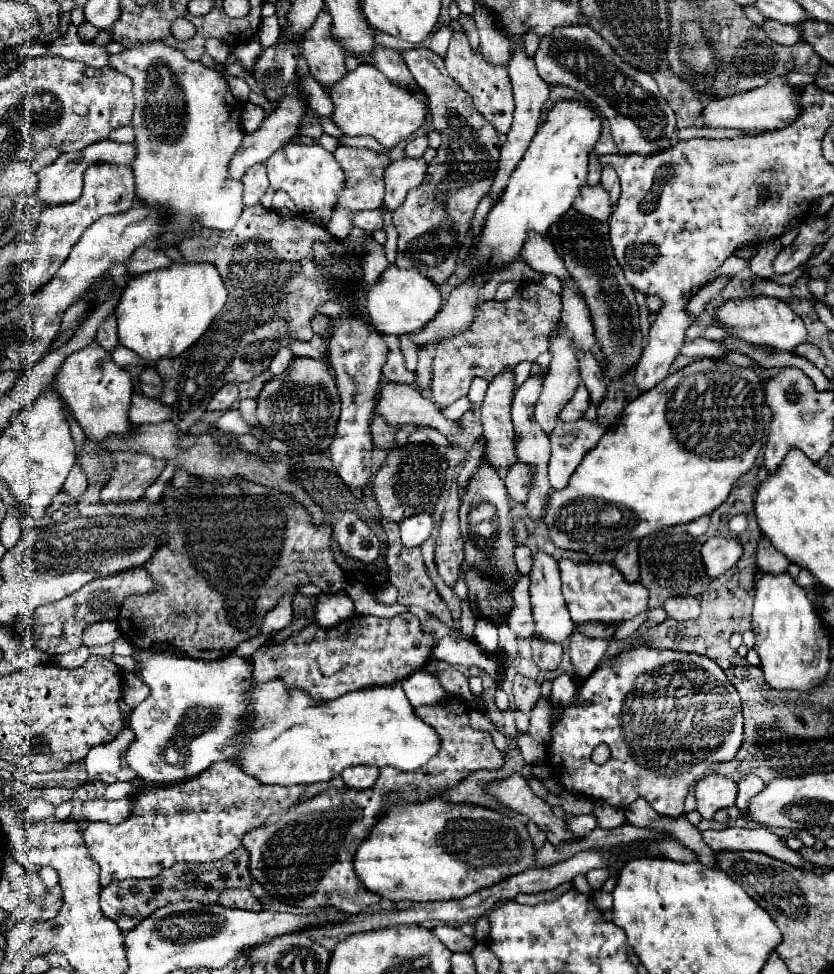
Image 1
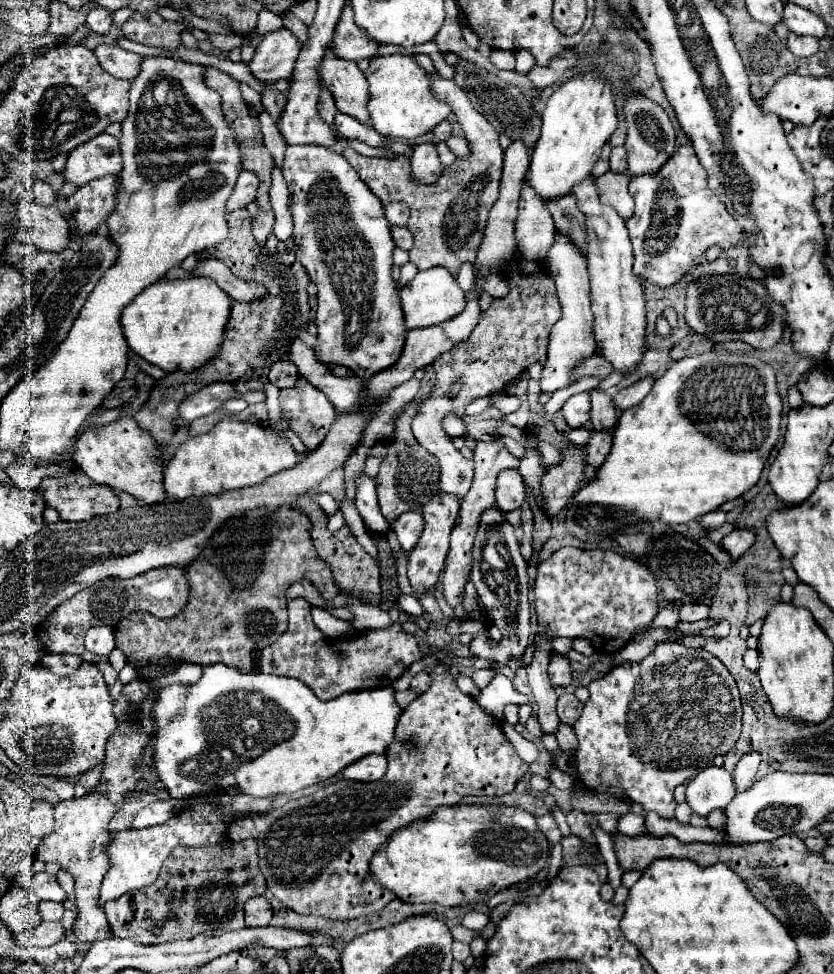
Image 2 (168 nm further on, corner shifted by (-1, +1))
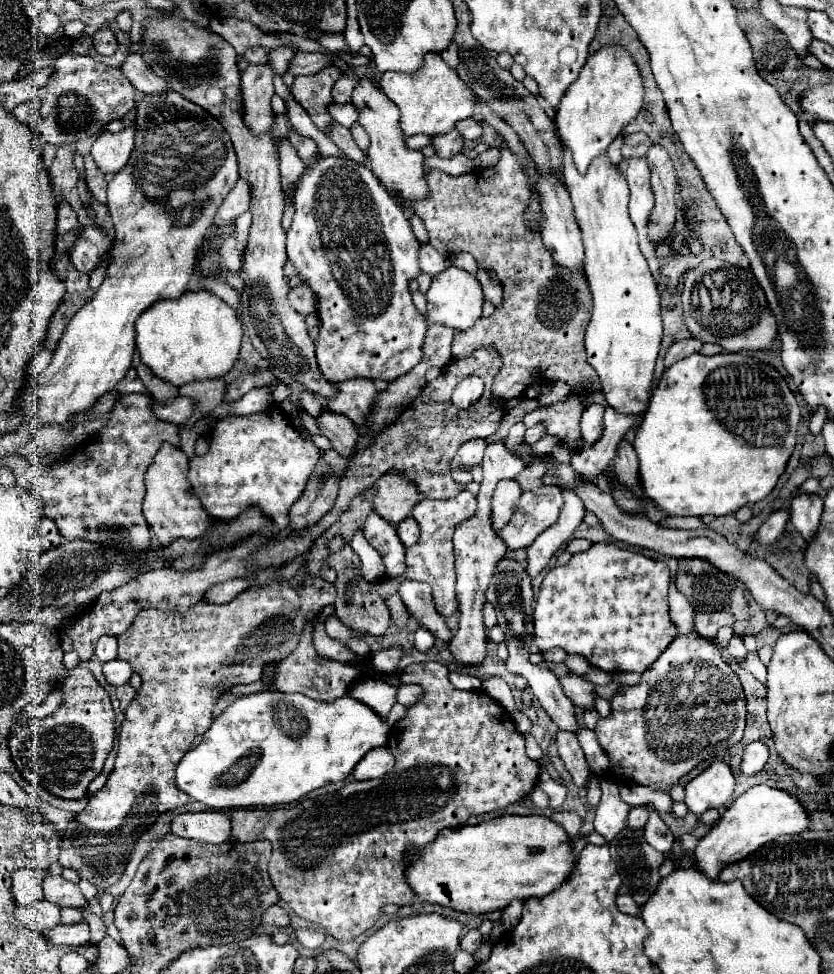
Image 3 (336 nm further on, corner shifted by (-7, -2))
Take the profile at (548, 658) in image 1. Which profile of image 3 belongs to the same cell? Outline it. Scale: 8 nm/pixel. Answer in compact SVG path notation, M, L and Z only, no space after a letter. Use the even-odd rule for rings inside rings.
M563 675L561 679L561 687L565 691L565 695L583 711L595 709L595 687L585 679L585 677L577 677L577 675Z

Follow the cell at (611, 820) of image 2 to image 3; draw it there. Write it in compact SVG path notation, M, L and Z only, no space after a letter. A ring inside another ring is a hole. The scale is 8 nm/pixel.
M635 807L635 809L629 811L629 819L627 821L629 821L631 829L643 829L647 819L649 819L649 811L645 807Z

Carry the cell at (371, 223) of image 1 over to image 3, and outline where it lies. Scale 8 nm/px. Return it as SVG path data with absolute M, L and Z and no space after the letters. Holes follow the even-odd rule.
M421 245L419 261L421 261L421 271L431 277L437 277L451 265L451 261L445 257L439 257L439 253L431 245Z

